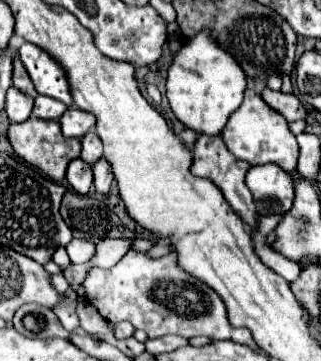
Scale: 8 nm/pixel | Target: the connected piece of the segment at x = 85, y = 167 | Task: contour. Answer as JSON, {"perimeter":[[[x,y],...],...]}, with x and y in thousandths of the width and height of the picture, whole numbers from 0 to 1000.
{"perimeter":[[[252,438],[221,443],[215,449],[215,465],[209,465],[202,499],[209,499],[215,521],[234,526],[240,537],[271,537],[283,526],[283,510],[290,510],[283,460],[271,449],[259,449]]]}

